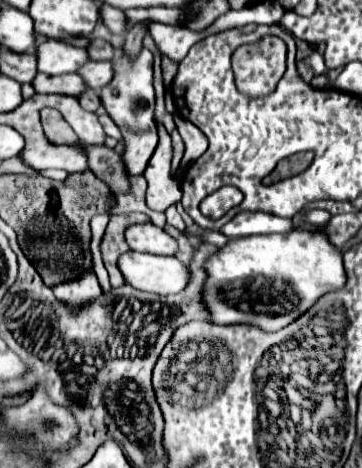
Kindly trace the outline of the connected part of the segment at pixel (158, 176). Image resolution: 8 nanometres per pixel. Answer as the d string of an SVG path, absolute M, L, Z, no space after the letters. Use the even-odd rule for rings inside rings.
M158 125L159 141L146 167L146 181L148 181L148 191L146 191L146 205L154 211L164 213L170 205L180 201L180 185L176 179L170 175L170 159L173 156L172 145L170 145L170 135L162 125Z

